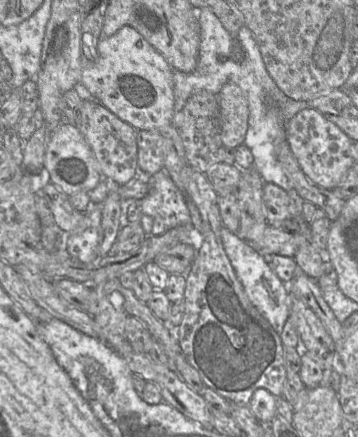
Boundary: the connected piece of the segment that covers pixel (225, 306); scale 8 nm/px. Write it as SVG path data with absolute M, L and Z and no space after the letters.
M193 168L188 185L188 195L200 211L202 233L200 248L185 276L185 312L178 329L178 343L182 353L199 373L205 386L213 389L220 396L232 402L233 405L248 406L254 391L258 388L265 388L275 397L282 396L286 380L283 343L280 334L272 328L268 320L249 301L226 255L221 239L223 224L219 213L219 196L206 175Z

